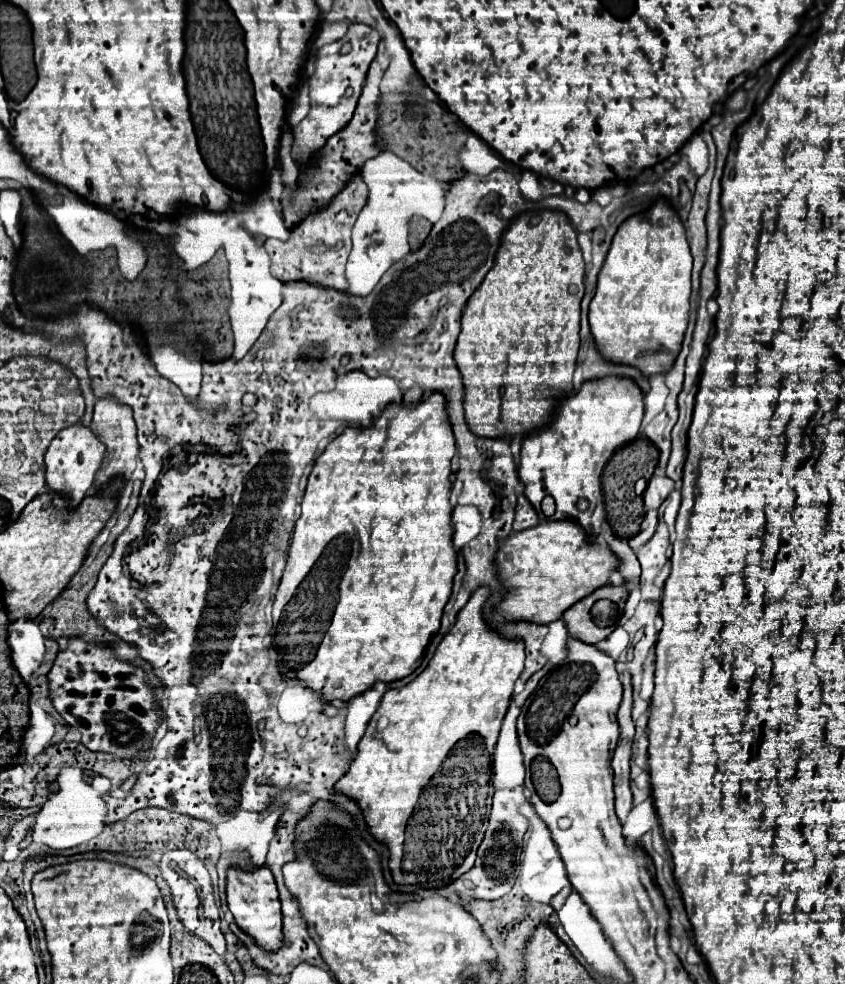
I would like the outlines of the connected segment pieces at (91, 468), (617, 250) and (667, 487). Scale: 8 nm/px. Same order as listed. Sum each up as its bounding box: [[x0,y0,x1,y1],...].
[[45,424,105,508],[589,200,691,378],[643,476,673,510]]

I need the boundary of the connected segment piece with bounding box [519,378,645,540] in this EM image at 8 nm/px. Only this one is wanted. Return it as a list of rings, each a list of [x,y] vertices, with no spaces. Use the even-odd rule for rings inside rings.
[[[601,378],[581,386],[573,396],[561,400],[555,418],[541,432],[523,438],[519,478],[525,484],[525,496],[539,512],[545,496],[553,496],[557,510],[551,520],[573,520],[581,524],[587,540],[595,540],[605,520],[605,502],[601,478],[605,464],[615,450],[635,442],[643,420],[643,394],[633,380]],[[585,498],[589,508],[581,512],[577,502]]]

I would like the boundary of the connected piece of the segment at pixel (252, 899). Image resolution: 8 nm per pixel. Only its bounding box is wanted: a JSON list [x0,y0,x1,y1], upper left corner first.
[227,868,283,952]

